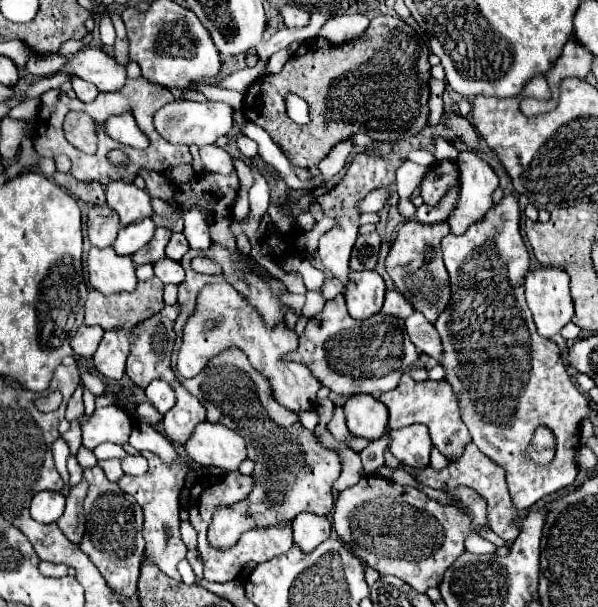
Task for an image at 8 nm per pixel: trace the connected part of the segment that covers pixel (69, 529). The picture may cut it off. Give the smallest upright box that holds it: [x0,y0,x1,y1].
[58,480,88,544]

